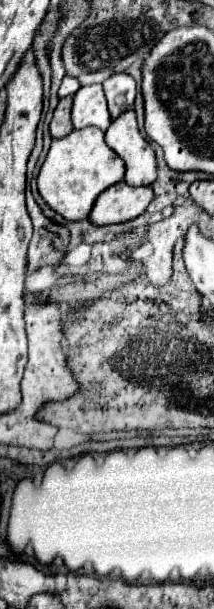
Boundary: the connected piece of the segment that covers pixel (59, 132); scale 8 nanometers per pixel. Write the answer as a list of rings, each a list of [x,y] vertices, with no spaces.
[[[64,97],[60,99],[58,107],[54,109],[54,117],[50,121],[50,135],[54,139],[66,137],[68,133],[72,133],[72,121],[70,121],[70,111],[72,111],[72,97]]]

